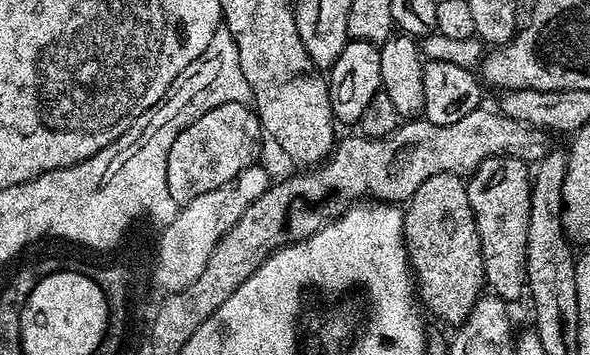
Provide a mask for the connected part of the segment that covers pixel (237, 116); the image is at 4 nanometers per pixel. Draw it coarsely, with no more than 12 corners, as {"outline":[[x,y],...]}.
{"outline":[[250,105],[205,112],[169,148],[169,196],[189,200],[260,161]]}

